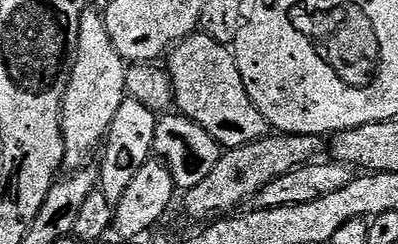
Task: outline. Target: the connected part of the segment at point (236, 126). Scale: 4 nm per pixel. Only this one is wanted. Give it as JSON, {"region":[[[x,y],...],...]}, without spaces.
{"region":[[[195,32],[173,47],[169,58],[168,69],[174,85],[174,106],[183,116],[200,124],[200,128],[204,128],[208,136],[217,140],[219,146],[226,150],[235,150],[266,137],[266,121],[256,104],[252,104],[248,88],[244,88],[244,80],[240,76],[240,68],[231,47],[222,46],[205,32]]]}

